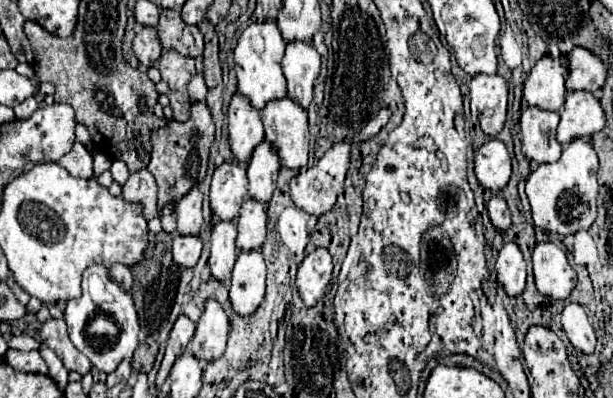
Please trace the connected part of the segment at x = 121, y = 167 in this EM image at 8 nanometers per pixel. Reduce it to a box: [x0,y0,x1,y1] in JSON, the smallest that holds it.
[111,160,129,186]

